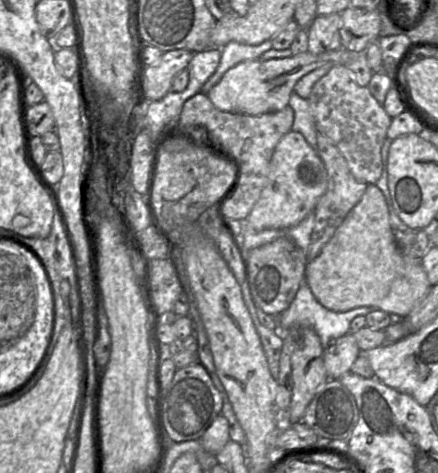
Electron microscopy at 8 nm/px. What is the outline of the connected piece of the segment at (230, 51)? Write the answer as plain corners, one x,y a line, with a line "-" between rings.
271,40
258,45
247,45
238,42
229,42
221,48
221,59
215,72
202,86
200,92
207,92
215,86
227,70
246,60
256,60
267,50
273,48

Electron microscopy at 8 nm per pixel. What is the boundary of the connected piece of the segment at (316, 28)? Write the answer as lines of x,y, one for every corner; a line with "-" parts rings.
341,14
320,15
312,21
308,31
308,50
313,54
337,50
341,47

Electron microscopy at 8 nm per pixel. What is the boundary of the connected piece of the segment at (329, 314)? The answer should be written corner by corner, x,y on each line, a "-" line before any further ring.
303,280
290,306
280,315
272,316
276,318
276,322
280,330
287,330
294,324
310,326
317,333
323,348
326,350
329,346
334,344
338,338
350,332
350,324
355,317
366,316
374,310
379,309
374,309
372,307
358,307
346,312
331,311
317,301
307,281

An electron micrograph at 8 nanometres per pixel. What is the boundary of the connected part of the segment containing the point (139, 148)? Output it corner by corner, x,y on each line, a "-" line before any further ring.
143,129
135,137
132,143
130,183
135,191
141,195
144,195
147,186
152,146
153,142
151,138
147,134
147,131
143,131

